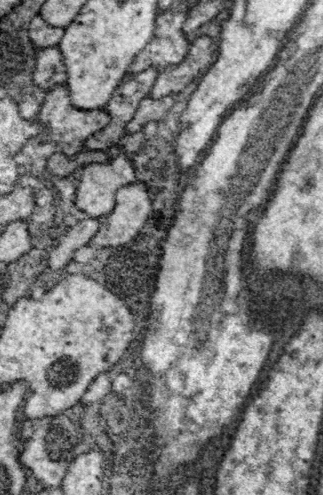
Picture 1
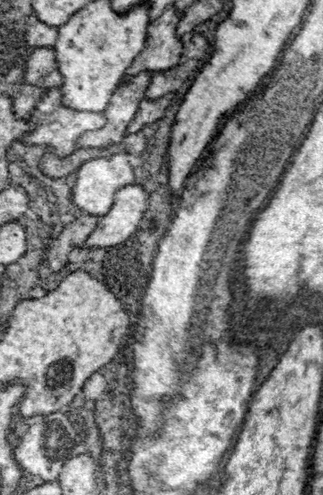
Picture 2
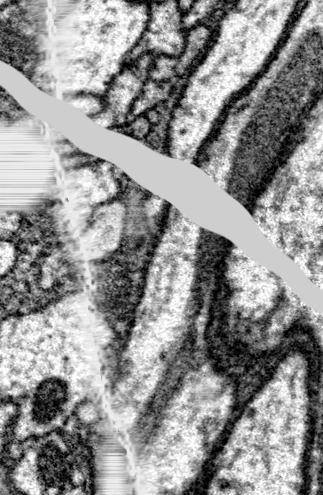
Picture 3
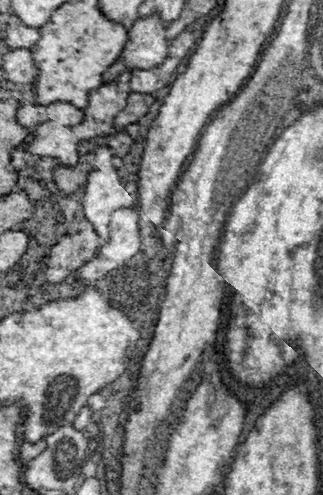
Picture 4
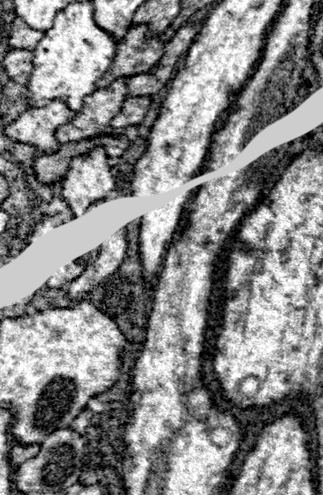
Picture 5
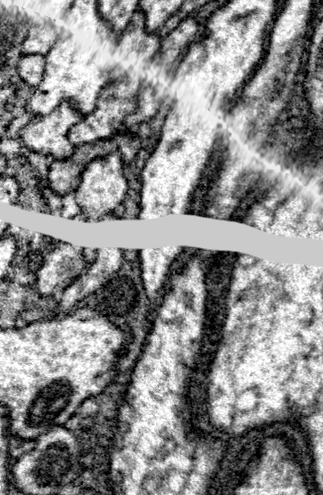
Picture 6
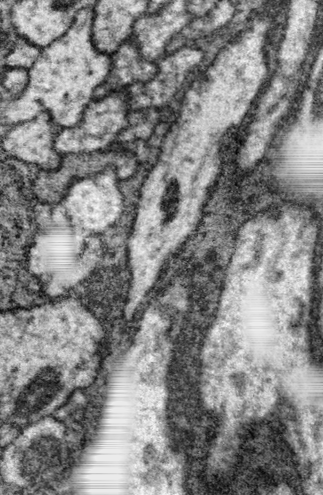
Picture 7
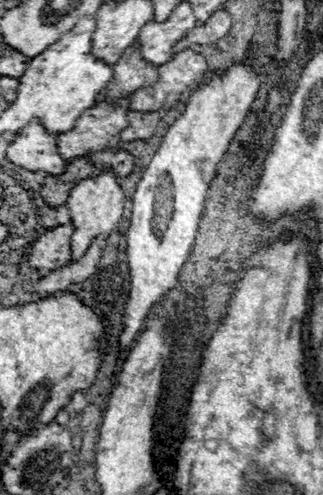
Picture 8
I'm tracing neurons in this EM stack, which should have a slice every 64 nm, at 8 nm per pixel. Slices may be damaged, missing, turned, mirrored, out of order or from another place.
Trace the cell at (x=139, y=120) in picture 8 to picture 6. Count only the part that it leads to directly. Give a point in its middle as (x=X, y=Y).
(x=148, y=102)

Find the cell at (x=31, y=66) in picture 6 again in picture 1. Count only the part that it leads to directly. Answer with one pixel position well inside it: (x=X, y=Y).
(x=49, y=70)

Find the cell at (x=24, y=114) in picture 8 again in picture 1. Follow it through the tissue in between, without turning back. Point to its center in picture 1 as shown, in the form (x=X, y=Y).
(x=107, y=35)

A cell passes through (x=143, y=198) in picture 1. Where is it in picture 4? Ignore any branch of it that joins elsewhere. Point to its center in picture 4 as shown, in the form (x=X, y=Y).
(x=125, y=230)

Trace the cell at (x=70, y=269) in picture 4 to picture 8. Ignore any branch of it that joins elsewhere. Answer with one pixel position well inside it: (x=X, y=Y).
(x=53, y=250)

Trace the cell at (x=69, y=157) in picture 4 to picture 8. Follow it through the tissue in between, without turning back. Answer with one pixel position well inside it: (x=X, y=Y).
(x=34, y=150)

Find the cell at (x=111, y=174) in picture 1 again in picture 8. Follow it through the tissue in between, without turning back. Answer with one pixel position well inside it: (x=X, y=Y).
(x=97, y=203)

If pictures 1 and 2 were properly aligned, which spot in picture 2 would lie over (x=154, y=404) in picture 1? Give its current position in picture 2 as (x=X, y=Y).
(x=155, y=405)

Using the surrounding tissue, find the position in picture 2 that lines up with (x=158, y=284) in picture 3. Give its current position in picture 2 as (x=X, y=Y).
(x=162, y=280)

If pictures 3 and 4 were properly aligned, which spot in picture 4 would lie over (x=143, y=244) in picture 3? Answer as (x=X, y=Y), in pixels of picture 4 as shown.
(x=164, y=244)

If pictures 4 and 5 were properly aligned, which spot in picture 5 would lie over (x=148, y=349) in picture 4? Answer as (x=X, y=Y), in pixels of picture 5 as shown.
(x=142, y=355)

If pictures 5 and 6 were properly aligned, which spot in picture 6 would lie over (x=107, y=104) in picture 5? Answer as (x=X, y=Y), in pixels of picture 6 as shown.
(x=125, y=96)

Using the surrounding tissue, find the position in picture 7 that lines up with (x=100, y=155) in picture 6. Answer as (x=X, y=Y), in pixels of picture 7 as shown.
(x=94, y=166)

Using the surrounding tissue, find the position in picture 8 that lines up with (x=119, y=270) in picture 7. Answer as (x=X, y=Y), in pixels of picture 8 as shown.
(x=125, y=268)

